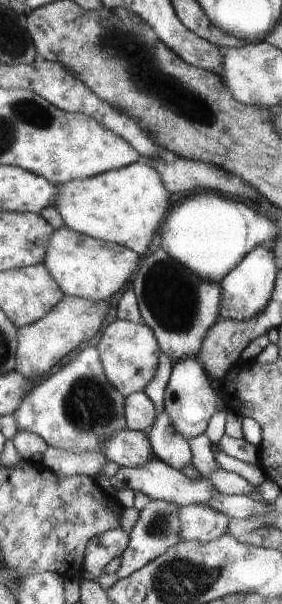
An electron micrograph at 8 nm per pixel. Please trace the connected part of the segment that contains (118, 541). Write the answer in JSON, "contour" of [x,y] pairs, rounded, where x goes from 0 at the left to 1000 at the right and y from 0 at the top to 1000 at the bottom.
{"contour":[[[429,873],[326,889],[298,909],[294,959],[344,960],[362,950],[362,942],[447,909],[454,894],[457,884]]]}

